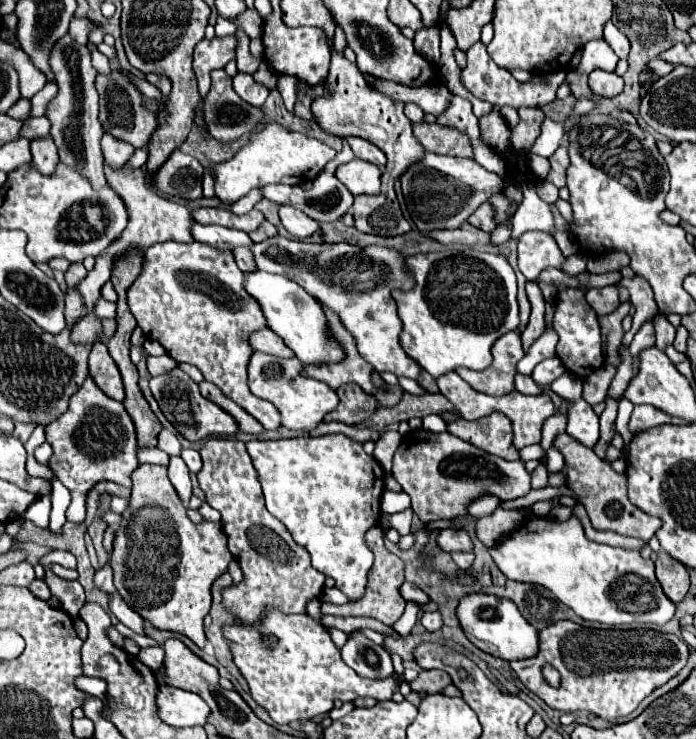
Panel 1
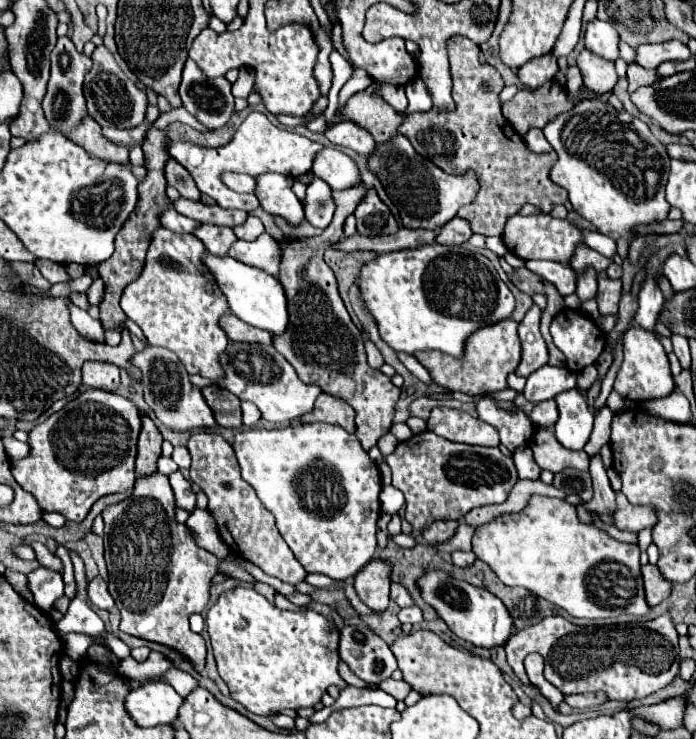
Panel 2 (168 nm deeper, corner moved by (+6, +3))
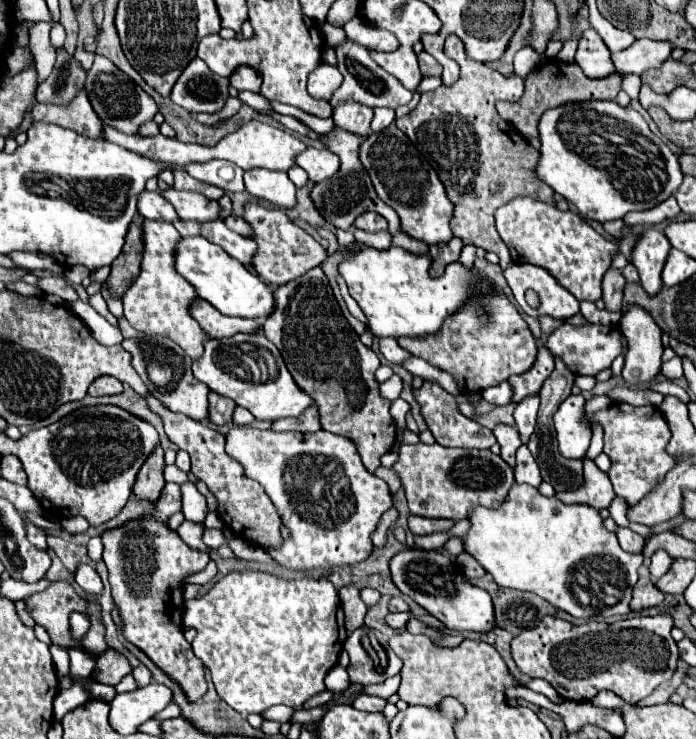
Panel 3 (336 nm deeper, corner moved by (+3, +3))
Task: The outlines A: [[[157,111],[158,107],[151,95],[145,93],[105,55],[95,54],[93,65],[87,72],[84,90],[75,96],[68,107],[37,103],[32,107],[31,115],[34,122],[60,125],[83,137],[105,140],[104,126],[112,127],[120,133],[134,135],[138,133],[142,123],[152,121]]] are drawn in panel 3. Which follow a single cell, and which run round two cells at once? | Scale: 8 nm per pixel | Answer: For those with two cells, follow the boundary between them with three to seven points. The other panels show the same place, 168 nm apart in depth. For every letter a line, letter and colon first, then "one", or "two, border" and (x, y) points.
A: two, border (84, 90), (91, 108), (104, 125)

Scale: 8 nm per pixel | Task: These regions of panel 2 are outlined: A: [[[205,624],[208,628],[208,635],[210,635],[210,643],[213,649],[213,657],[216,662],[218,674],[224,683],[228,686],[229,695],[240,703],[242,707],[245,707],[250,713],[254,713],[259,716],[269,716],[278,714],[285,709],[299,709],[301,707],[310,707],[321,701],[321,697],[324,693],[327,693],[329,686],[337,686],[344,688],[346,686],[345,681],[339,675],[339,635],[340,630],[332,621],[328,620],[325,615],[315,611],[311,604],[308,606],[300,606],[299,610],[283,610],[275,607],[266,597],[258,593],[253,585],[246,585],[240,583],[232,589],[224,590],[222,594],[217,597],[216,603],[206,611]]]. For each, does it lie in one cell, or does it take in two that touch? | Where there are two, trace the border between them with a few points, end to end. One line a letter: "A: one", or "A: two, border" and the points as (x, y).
A: one

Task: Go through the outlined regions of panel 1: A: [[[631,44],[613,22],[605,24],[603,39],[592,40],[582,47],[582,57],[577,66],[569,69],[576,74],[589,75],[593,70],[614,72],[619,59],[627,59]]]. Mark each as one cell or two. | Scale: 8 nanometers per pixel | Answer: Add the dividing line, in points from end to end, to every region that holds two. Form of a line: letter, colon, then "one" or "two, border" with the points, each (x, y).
A: two, border (602, 39), (610, 48), (619, 58)

